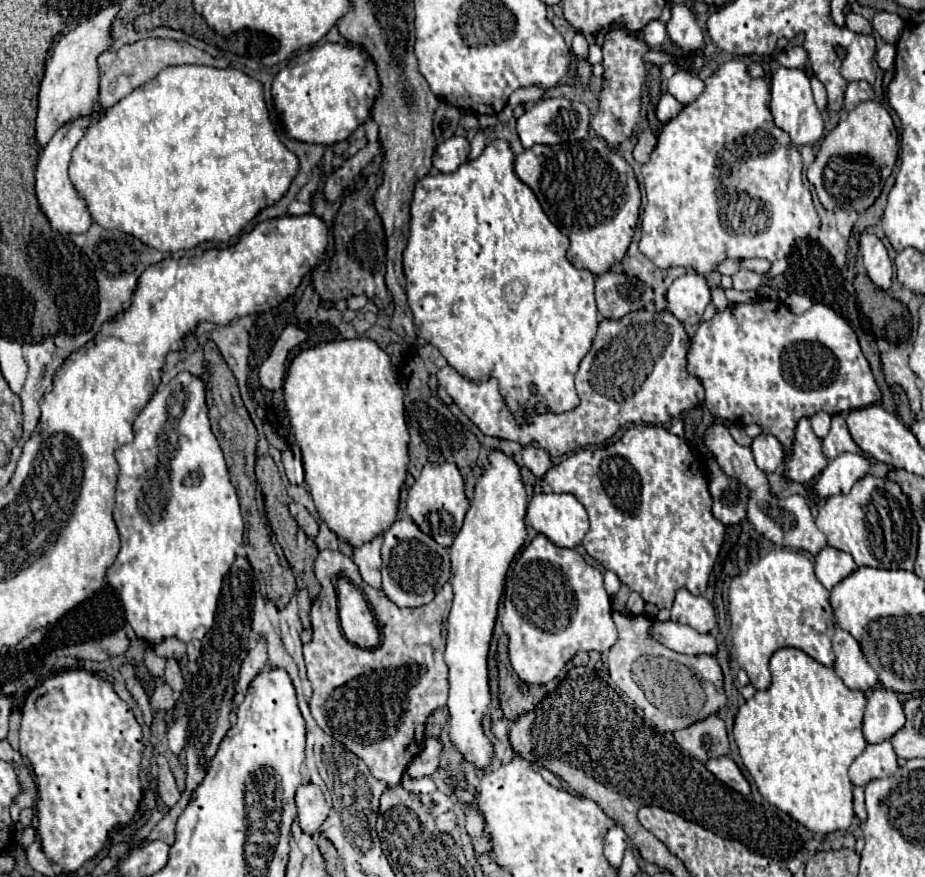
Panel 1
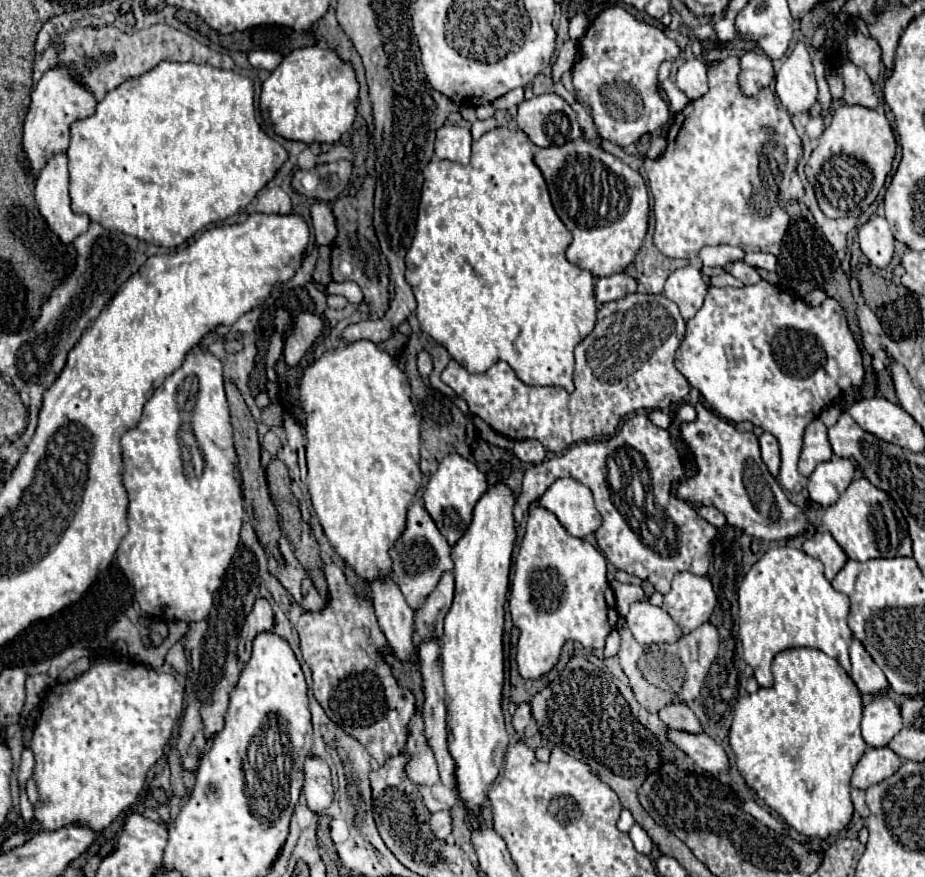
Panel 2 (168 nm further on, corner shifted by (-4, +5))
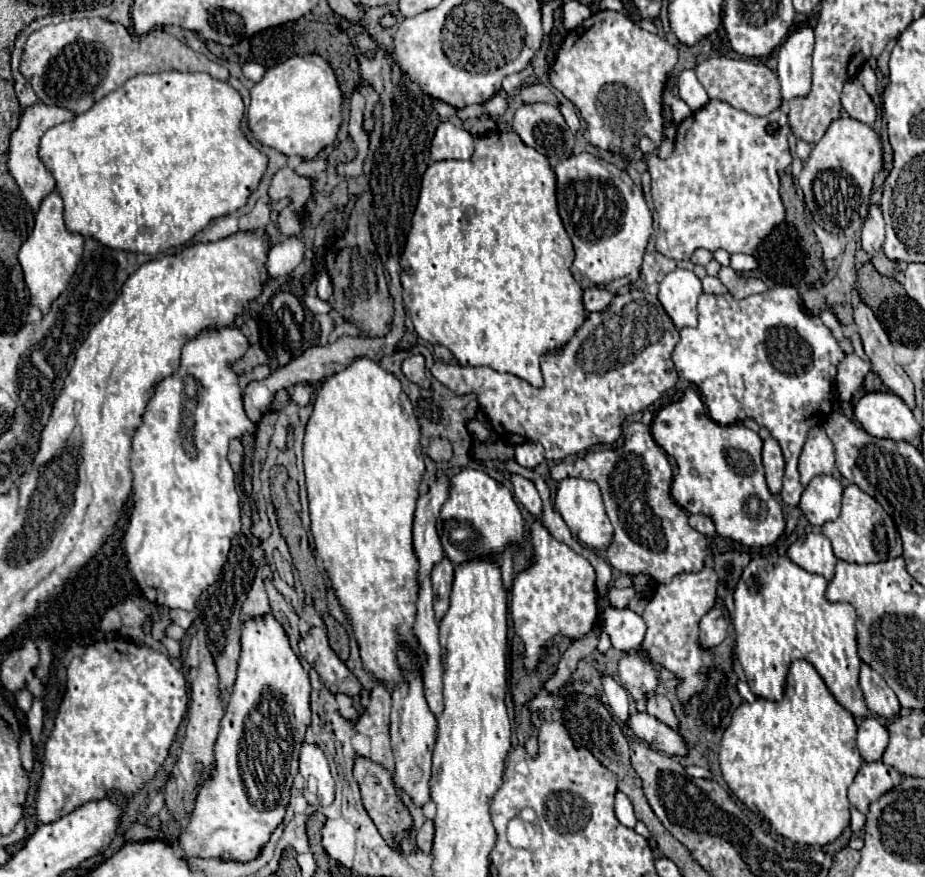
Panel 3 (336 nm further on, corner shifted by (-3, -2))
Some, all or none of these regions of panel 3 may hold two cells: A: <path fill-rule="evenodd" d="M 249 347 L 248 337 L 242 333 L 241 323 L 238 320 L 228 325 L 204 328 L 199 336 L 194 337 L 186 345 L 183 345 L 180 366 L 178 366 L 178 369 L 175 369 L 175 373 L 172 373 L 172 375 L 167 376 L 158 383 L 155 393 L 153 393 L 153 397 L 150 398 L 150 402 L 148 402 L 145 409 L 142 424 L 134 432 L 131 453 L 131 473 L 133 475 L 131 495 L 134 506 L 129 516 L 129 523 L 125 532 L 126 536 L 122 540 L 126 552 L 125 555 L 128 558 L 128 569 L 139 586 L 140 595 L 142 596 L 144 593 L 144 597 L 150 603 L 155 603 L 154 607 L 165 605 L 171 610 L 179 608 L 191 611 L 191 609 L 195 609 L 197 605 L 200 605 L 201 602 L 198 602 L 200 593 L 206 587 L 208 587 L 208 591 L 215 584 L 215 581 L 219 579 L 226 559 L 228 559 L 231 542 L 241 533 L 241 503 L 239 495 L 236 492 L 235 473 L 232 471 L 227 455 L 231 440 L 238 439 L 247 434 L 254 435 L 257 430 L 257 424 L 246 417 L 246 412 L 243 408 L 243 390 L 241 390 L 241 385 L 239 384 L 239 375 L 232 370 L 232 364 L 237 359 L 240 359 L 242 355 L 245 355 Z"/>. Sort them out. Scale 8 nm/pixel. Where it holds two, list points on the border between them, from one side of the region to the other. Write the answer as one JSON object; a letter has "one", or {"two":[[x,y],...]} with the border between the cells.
{"A":"one"}

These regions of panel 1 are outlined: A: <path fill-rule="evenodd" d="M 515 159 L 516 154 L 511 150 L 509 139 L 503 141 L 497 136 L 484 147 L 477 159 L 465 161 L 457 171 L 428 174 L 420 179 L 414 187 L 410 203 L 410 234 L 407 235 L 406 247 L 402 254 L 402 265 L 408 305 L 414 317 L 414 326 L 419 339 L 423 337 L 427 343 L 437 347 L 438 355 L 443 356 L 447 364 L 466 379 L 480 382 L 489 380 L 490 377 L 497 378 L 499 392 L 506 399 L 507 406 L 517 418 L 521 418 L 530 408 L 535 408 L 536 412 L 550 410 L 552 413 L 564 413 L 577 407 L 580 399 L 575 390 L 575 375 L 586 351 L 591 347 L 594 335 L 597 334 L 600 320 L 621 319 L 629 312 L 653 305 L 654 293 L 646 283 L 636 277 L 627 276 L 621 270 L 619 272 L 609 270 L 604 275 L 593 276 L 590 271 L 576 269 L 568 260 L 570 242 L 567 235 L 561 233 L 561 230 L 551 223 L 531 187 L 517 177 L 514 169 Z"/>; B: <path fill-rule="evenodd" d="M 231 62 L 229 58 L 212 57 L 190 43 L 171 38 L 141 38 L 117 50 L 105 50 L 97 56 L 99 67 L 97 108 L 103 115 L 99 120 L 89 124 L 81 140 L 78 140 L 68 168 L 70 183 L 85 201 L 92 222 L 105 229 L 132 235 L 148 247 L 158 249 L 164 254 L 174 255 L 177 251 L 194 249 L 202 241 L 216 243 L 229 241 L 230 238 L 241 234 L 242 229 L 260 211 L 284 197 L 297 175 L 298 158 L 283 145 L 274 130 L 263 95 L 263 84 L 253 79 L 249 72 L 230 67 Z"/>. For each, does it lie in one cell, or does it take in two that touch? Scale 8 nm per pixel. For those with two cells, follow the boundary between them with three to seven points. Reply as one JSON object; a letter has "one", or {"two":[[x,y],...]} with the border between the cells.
{"A":{"two":[[596,276],[594,279],[593,296],[601,318]]},"B":{"two":[[230,67],[216,68],[196,63],[167,66],[145,82],[135,86],[104,112]]}}

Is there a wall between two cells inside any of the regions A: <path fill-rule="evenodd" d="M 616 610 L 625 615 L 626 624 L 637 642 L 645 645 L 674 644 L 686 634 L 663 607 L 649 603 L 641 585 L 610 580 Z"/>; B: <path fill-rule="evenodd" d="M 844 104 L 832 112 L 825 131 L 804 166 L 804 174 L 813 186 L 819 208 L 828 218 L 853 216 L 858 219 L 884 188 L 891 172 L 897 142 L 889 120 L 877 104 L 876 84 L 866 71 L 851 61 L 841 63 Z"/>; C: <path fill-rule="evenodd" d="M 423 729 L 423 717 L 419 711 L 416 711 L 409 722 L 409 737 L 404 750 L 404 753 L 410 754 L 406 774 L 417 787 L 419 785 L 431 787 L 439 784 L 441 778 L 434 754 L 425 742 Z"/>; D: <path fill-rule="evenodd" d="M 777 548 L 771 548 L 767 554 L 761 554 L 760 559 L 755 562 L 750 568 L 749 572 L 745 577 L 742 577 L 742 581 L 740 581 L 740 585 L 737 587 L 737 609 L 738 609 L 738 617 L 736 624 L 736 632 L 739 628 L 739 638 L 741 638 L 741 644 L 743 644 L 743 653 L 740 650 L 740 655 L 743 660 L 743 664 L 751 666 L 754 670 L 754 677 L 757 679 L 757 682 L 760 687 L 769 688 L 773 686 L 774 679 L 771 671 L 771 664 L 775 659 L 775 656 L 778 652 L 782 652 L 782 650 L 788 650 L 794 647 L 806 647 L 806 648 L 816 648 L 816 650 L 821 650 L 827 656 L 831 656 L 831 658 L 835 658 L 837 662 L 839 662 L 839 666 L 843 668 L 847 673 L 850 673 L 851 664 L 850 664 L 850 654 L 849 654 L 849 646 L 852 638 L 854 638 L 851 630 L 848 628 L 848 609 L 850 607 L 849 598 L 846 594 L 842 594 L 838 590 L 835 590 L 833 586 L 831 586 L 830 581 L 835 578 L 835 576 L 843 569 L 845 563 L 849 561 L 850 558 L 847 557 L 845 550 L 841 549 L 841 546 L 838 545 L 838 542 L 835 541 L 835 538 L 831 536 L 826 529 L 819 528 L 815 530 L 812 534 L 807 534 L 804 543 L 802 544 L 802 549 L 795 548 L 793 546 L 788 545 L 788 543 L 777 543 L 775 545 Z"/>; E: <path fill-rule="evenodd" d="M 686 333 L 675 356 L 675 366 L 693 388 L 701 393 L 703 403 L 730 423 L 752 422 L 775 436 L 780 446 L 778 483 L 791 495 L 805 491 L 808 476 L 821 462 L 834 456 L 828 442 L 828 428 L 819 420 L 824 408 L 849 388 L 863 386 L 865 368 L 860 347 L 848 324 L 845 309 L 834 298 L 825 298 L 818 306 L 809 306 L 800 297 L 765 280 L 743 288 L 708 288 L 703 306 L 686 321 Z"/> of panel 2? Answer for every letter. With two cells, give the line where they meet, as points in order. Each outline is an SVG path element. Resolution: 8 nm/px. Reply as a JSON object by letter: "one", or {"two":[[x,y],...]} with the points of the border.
{"A":{"two":[[645,599],[634,601],[629,606],[626,615]]},"B":{"two":[[844,103],[861,105],[878,108]]},"C":"one","D":{"two":[[801,549],[821,563],[823,575],[829,581]]},"E":{"two":[[817,417],[804,428],[797,463],[797,469],[807,477]]}}

